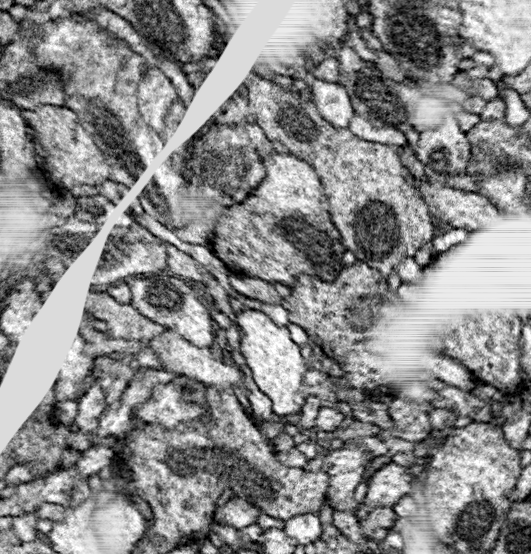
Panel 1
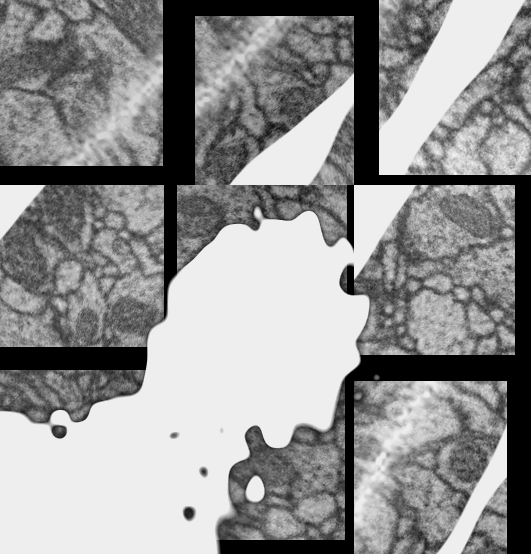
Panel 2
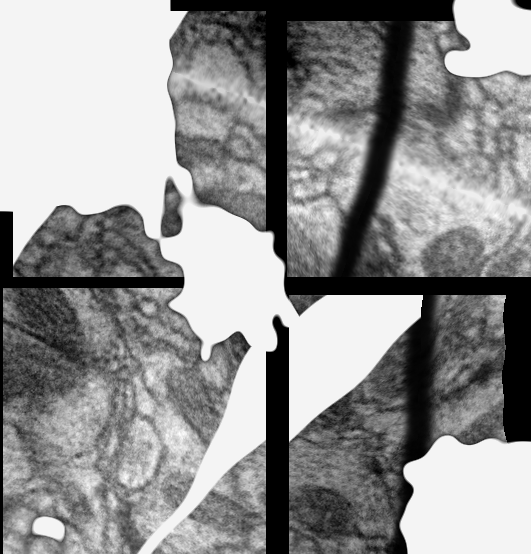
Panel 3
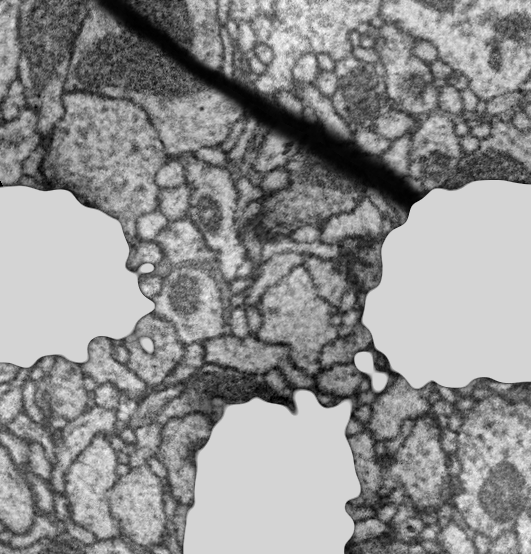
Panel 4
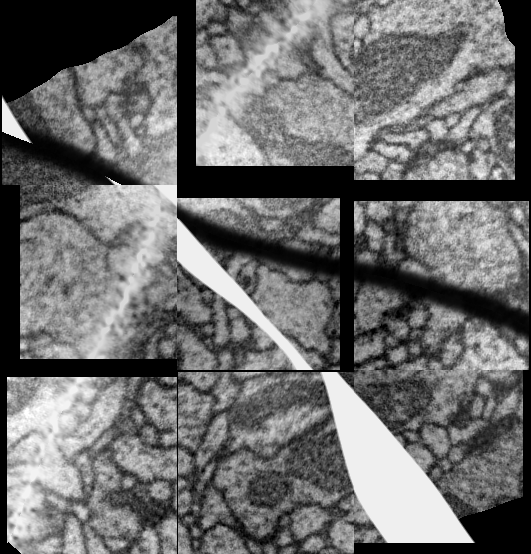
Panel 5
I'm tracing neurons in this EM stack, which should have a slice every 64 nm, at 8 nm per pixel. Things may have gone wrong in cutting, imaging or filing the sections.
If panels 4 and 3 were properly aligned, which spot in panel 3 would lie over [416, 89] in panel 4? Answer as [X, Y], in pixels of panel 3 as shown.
[392, 388]

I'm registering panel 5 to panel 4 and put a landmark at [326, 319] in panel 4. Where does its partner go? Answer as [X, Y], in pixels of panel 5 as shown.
[314, 301]

